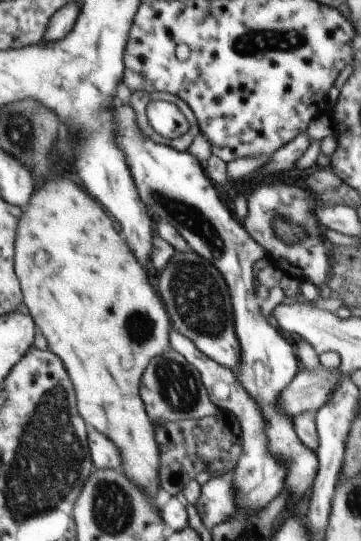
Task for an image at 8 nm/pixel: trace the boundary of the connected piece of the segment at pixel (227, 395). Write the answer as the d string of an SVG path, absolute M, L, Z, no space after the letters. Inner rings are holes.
M173 329L173 339L170 339L170 343L171 349L182 353L201 372L201 379L212 402L219 409L227 410L237 418L242 433L242 450L231 471L233 485L237 491L239 505L244 505L249 512L259 513L269 501L275 499L275 496L283 491L284 479L287 478L287 468L268 451L268 439L265 435L267 421L261 415L256 401L244 390L244 387L241 387L233 371L216 364L215 361L202 354L191 338L180 331Z

